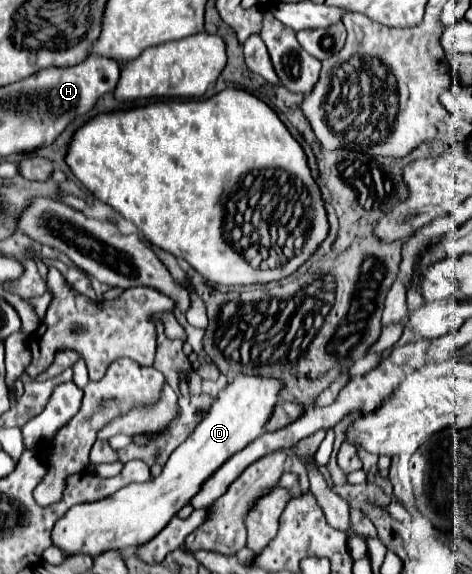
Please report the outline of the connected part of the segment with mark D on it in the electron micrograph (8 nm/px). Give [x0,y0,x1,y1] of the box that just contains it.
[51,374,285,558]

